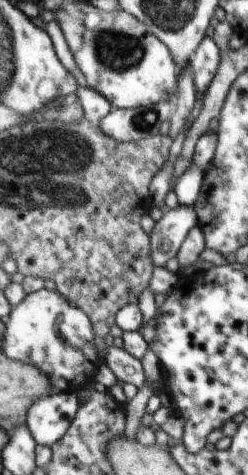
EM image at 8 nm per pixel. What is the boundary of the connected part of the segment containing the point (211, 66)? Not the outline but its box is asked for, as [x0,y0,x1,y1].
[189,36,220,96]

